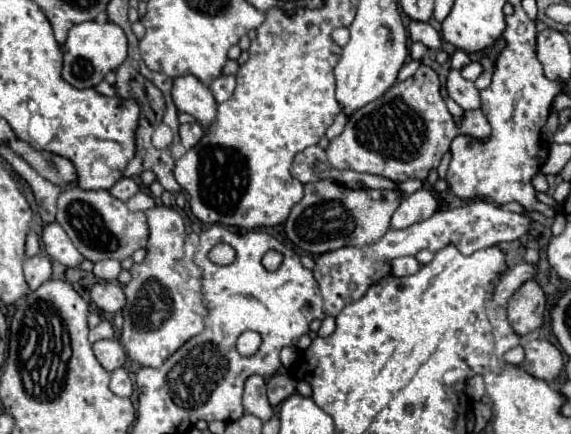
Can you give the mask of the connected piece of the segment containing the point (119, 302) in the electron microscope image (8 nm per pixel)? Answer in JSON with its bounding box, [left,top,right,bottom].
[91,282,125,312]

